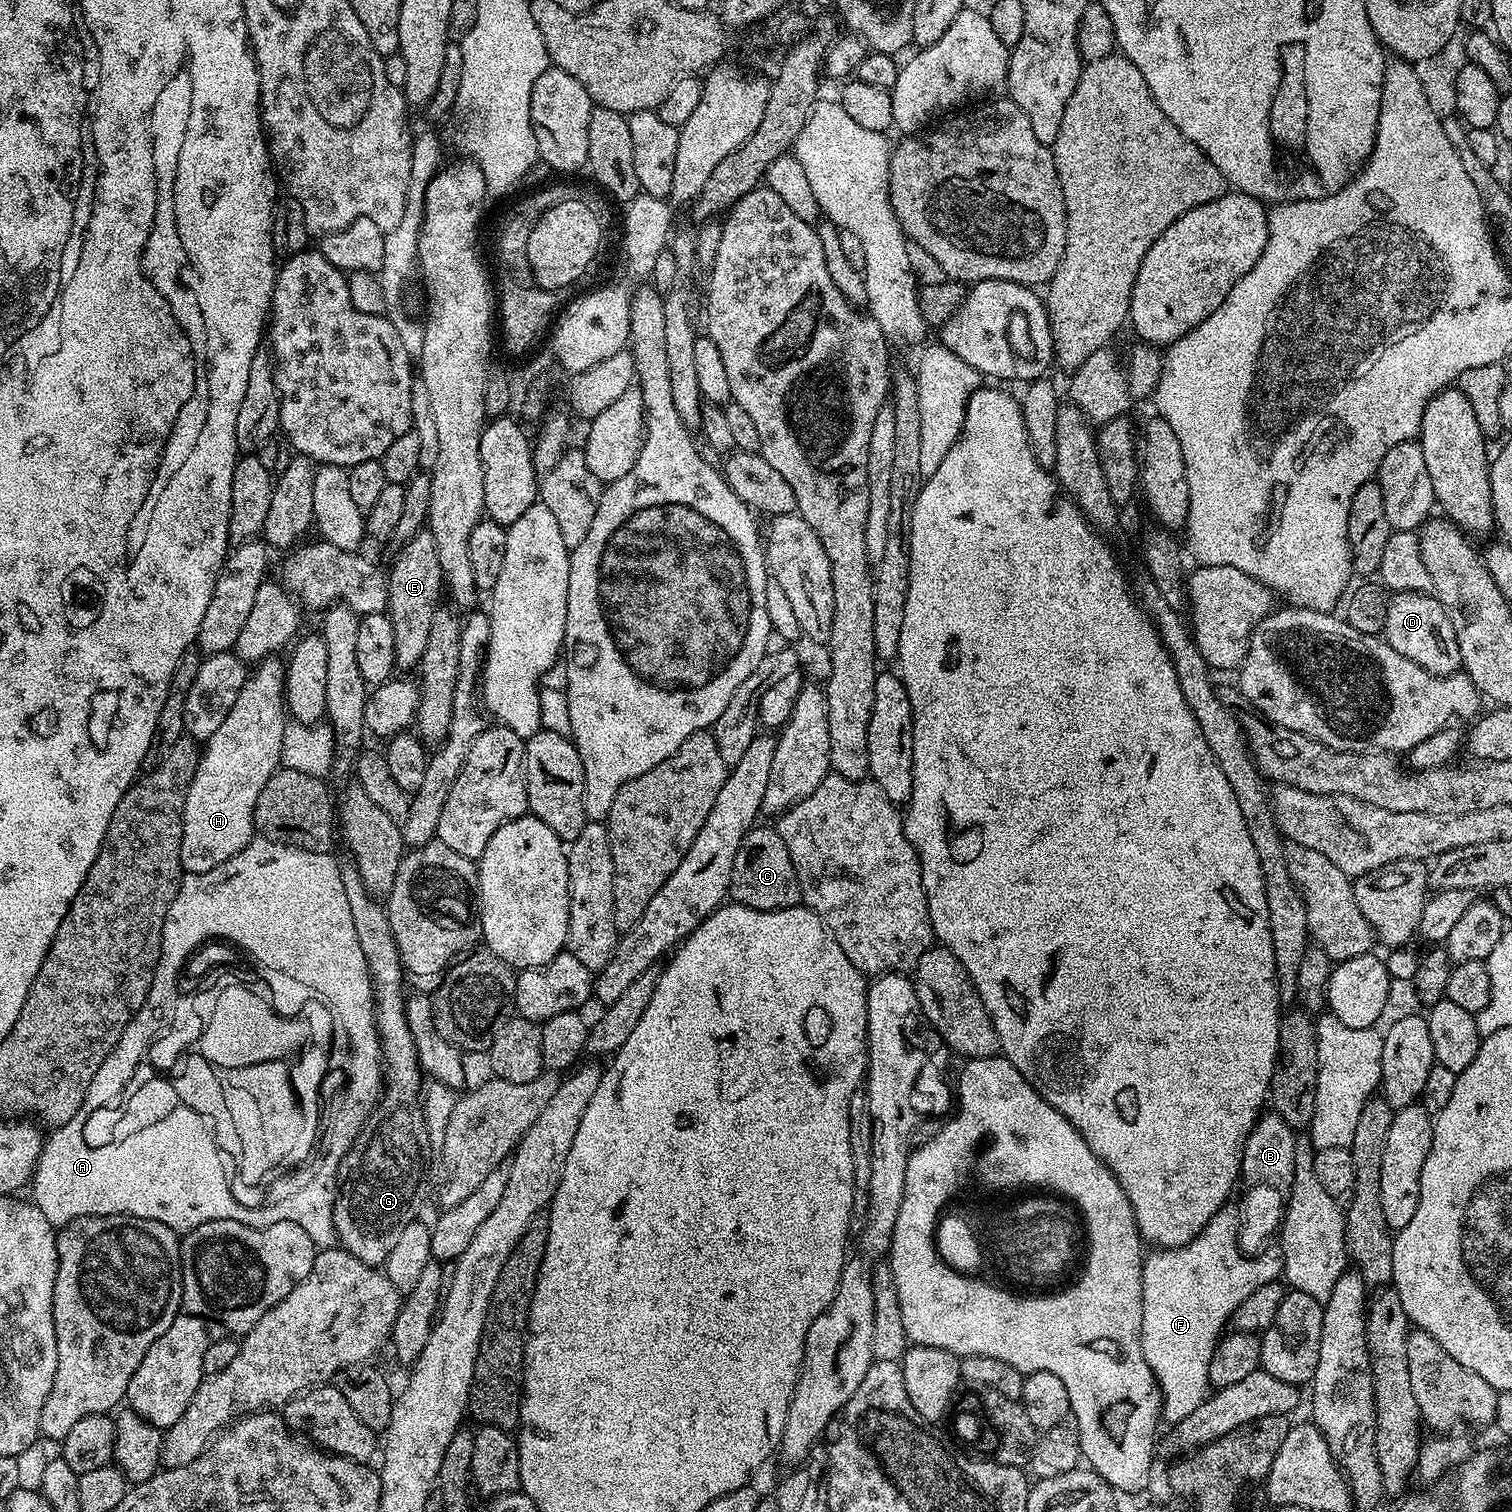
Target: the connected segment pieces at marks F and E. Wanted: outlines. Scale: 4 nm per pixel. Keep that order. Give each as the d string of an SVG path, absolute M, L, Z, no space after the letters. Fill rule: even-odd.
M1232 1206L1222 1207L1188 1244L1152 1250L1152 1253L1144 1256L1140 1345L1145 1362L1152 1367L1152 1372L1160 1383L1162 1416L1165 1421L1168 1420L1169 1425L1182 1422L1186 1414L1194 1414L1194 1410L1198 1410L1198 1406L1202 1406L1202 1402L1208 1399L1210 1358L1225 1331L1224 1324L1226 1328L1234 1310L1238 1310L1238 1306L1242 1306L1242 1302L1246 1302L1246 1298L1250 1298L1250 1294L1254 1294L1258 1286L1266 1286L1281 1279L1284 1266L1279 1247L1265 1247L1259 1254L1249 1258L1238 1247L1237 1224L1237 1209Z
M423 530L414 534L410 542L399 545L396 561L392 564L392 569L387 569L388 578L388 606L386 615L392 619L394 626L394 658L396 659L397 669L415 669L422 654L425 653L426 641L429 640L430 626L433 625L436 609L441 607L440 592L445 591L446 585L442 574L442 562L438 562L438 546L434 542L434 534Z

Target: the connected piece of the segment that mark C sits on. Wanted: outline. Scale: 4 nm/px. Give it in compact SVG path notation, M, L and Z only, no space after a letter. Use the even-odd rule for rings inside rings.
M754 826L750 829L746 838L742 838L742 846L738 846L738 854L734 858L734 866L730 874L728 896L735 903L754 910L773 912L797 907L802 897L798 874L790 858L790 850L786 850L786 842L782 842L775 827L760 827Z

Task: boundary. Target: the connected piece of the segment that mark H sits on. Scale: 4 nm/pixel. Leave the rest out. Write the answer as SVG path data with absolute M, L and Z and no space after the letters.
M264 658L259 661L251 669L248 680L242 686L242 690L238 694L238 699L234 702L234 706L230 706L230 714L226 714L226 718L222 722L222 726L218 726L218 730L214 730L214 734L203 745L200 761L198 762L198 770L194 770L194 778L190 782L190 790L186 794L186 806L184 807L184 825L182 826L182 846L180 847L180 867L185 873L189 872L205 872L206 870L214 870L214 866L218 866L222 862L226 862L230 858L234 858L234 854L238 854L249 842L254 838L254 806L258 802L258 794L262 794L262 786L266 786L266 782L276 773L277 768L281 767L282 761L280 751L282 750L282 738L284 737L284 726L286 723L286 705L284 703L284 669L285 665L280 664L272 658Z

